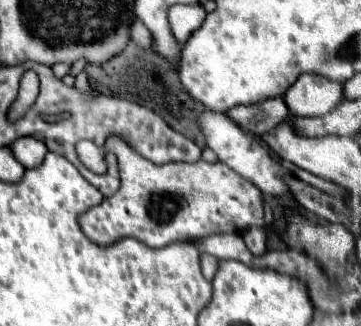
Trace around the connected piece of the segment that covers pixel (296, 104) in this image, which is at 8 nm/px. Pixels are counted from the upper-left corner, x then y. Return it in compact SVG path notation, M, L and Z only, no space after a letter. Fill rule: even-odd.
M304 73L298 81L286 91L284 101L290 109L290 115L298 117L318 117L310 113L326 115L342 99L342 83ZM330 107L330 109L328 109Z

